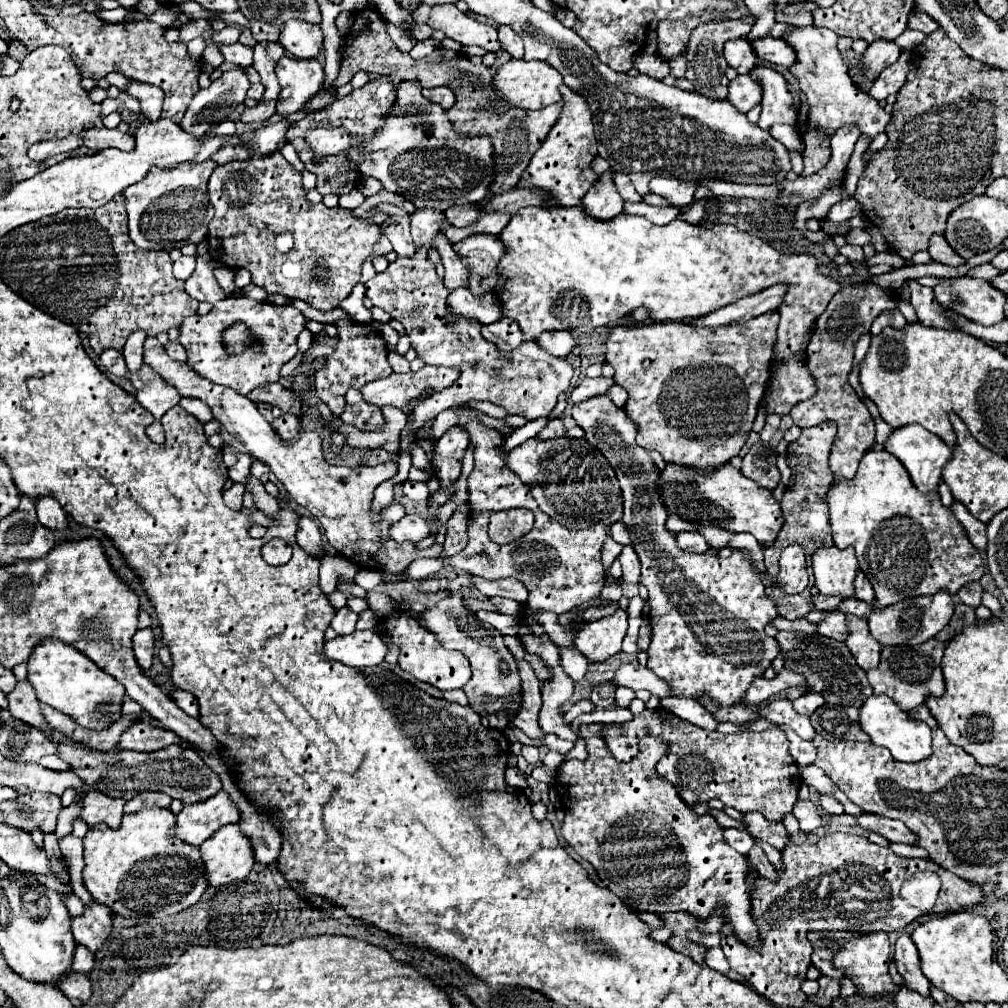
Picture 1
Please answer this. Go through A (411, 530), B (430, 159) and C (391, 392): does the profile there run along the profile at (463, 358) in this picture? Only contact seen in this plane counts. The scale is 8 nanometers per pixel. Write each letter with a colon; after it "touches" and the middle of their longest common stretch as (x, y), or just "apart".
A: apart
B: touches (428, 206)
C: touches (444, 366)

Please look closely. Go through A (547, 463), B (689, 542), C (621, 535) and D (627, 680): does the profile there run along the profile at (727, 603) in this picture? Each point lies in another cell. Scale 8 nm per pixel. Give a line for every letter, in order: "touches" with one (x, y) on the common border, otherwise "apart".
A: touches (612, 469)
B: touches (684, 549)
C: touches (626, 531)
D: touches (661, 677)

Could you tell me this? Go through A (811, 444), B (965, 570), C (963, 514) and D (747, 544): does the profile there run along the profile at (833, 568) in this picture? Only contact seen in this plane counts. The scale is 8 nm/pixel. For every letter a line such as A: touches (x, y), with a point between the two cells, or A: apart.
A: touches (820, 548)
B: touches (854, 553)
C: apart
D: apart

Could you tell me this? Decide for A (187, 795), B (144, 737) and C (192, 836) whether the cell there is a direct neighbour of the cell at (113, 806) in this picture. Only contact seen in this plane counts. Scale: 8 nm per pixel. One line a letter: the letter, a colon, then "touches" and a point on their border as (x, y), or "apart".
A: touches (107, 796)
B: apart
C: apart

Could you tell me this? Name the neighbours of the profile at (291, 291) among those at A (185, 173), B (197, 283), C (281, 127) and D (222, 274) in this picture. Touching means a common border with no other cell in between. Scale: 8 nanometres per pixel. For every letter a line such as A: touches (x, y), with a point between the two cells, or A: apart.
A: touches (210, 202)
B: touches (212, 258)
C: touches (268, 154)
D: touches (227, 266)

